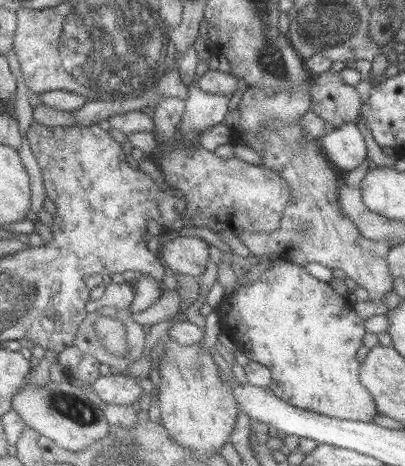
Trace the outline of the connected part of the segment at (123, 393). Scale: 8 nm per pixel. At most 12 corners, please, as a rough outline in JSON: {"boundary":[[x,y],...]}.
{"boundary":[[99,376],[94,401],[133,405],[141,388],[131,376]]}

